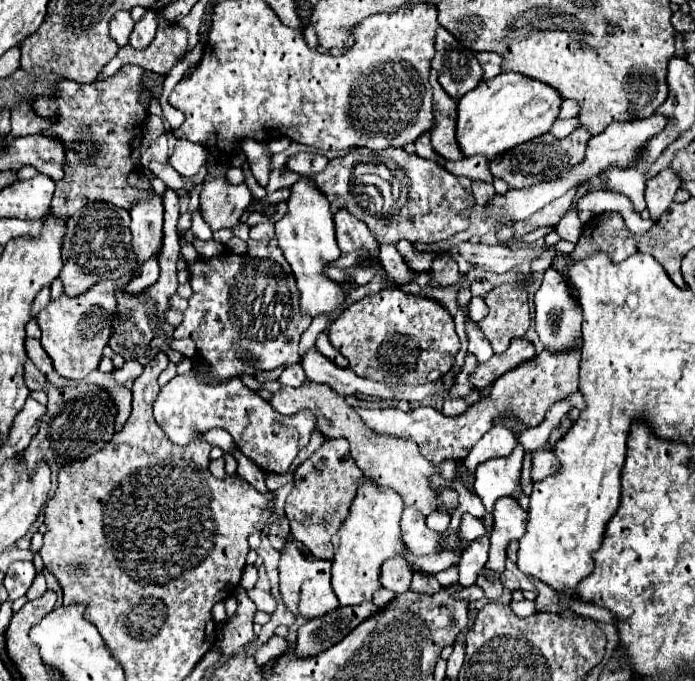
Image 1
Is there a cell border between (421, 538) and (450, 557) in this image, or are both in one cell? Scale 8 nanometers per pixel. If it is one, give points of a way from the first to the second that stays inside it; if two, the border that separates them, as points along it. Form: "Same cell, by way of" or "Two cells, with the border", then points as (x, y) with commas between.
Two cells, with the border (405, 554), (409, 553), (413, 556), (419, 557), (422, 555), (441, 553), (443, 549)

